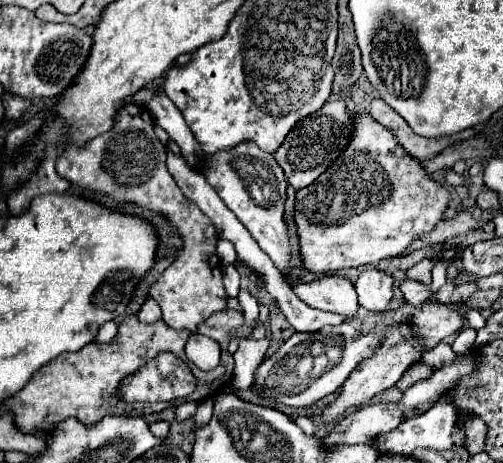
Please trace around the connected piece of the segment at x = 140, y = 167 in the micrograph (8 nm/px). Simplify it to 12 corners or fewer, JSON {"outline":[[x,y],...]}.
{"outline":[[146,108],[66,144],[60,178],[178,230],[150,286],[168,326],[226,308],[218,232],[166,170]]}

